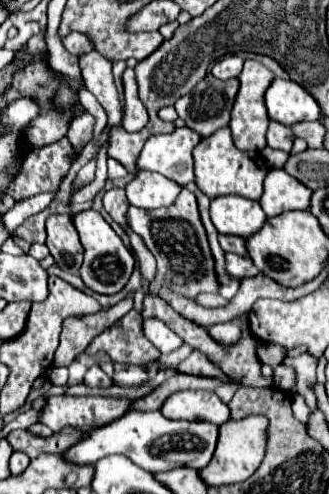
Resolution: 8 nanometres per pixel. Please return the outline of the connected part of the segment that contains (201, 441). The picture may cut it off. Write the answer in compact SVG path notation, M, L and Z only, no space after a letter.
M129 411L105 427L93 429L87 437L67 449L63 457L73 465L95 465L107 455L121 453L149 473L183 467L183 461L187 467L203 469L213 457L217 445L217 431L219 427L207 421L171 421L165 419L161 411Z

